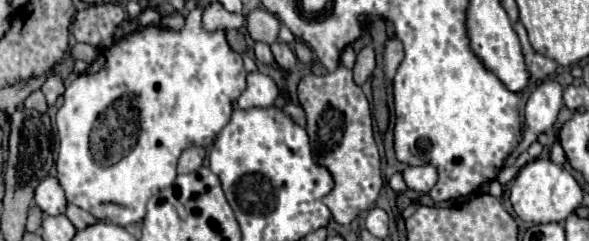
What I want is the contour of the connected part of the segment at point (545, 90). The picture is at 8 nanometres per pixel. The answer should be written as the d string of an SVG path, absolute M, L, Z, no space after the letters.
M542 81L526 101L524 139L520 147L512 153L512 157L506 161L506 165L512 165L514 159L534 143L536 135L544 133L556 123L560 107L562 107L562 87L556 81Z

